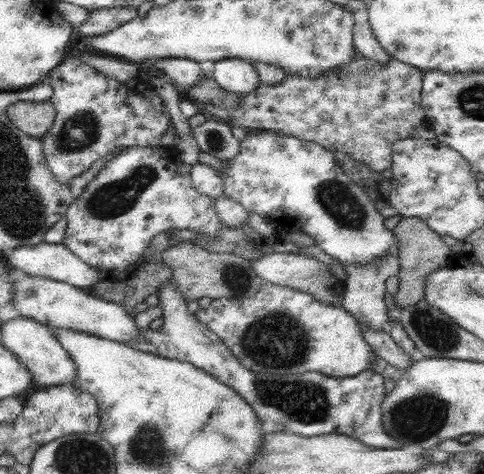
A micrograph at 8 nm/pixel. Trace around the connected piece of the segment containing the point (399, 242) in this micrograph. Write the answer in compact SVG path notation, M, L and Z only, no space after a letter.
M402 218L396 226L394 226L394 240L396 240L396 248L398 248L398 262L400 262L400 270L398 270L398 290L394 294L394 304L398 308L404 306L414 306L416 302L420 302L424 298L424 286L426 286L426 276L438 268L442 268L446 264L446 260L450 258L450 246L446 246L440 238L440 234L436 234L434 230L430 230L422 220L416 218Z

